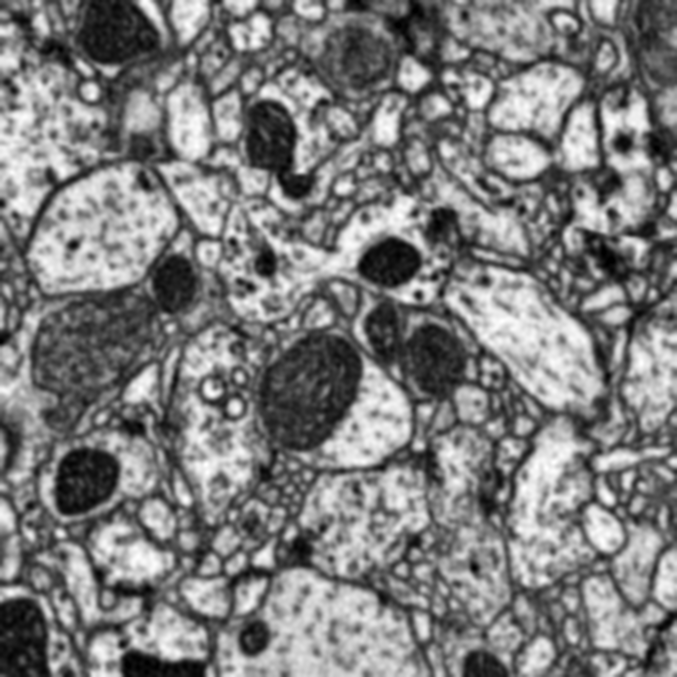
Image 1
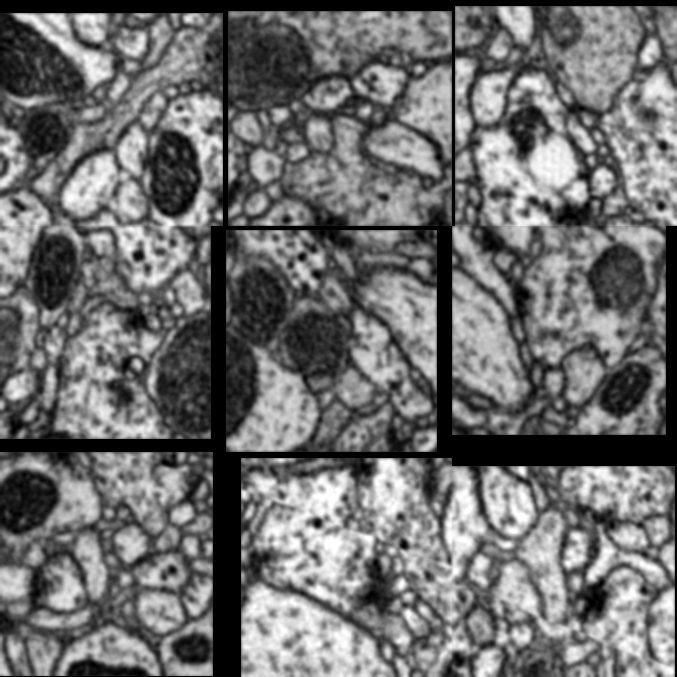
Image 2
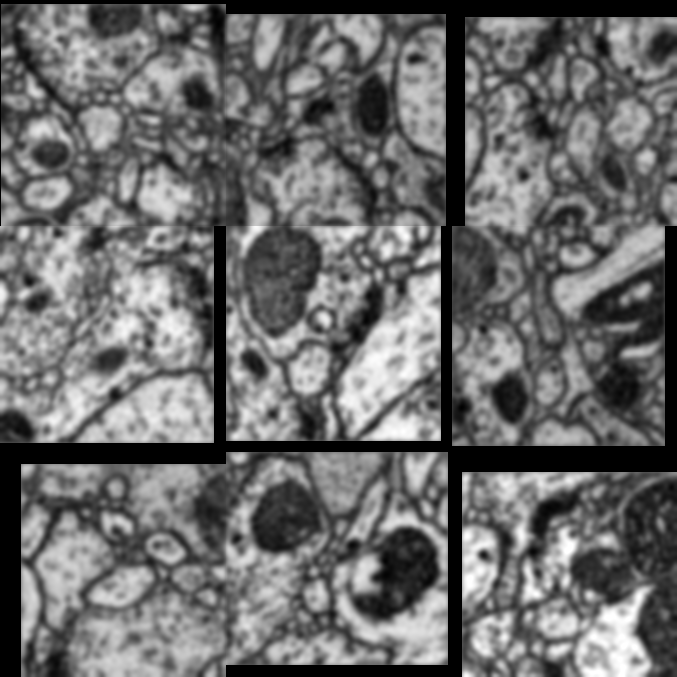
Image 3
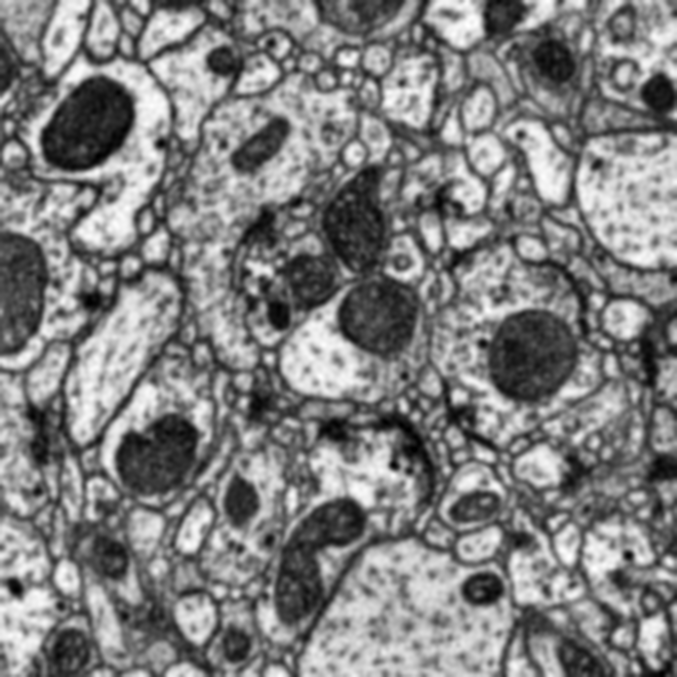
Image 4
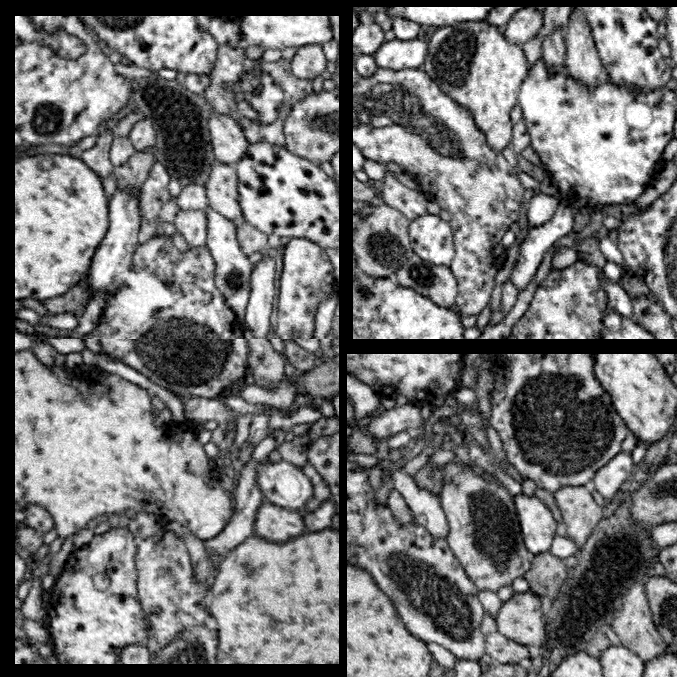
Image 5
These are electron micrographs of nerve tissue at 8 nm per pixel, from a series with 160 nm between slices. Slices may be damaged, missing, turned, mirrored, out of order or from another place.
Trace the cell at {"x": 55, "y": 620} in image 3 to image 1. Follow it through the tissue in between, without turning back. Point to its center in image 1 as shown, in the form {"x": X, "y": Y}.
{"x": 534, "y": 102}

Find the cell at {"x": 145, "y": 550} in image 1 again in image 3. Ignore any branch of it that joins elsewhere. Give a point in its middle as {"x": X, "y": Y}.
{"x": 164, "y": 198}

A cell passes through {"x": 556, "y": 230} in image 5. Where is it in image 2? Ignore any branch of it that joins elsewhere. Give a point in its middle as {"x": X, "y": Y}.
{"x": 477, "y": 259}

